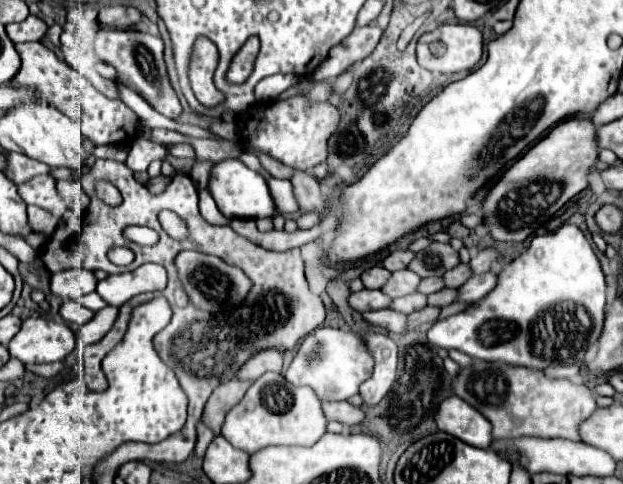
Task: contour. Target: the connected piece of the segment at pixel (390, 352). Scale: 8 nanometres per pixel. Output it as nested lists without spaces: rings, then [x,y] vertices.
[[[367,331],[363,341],[375,359],[373,375],[361,385],[361,397],[365,405],[377,405],[393,387],[397,379],[397,345],[389,335]]]

